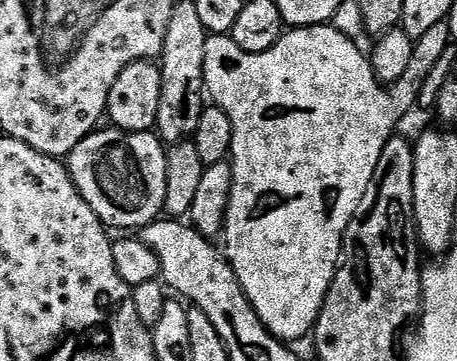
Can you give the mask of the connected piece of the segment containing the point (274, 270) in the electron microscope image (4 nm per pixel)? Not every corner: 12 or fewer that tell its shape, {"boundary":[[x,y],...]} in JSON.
{"boundary":[[210,35],[231,118],[223,252],[271,335],[310,335],[417,102],[356,39]]}

